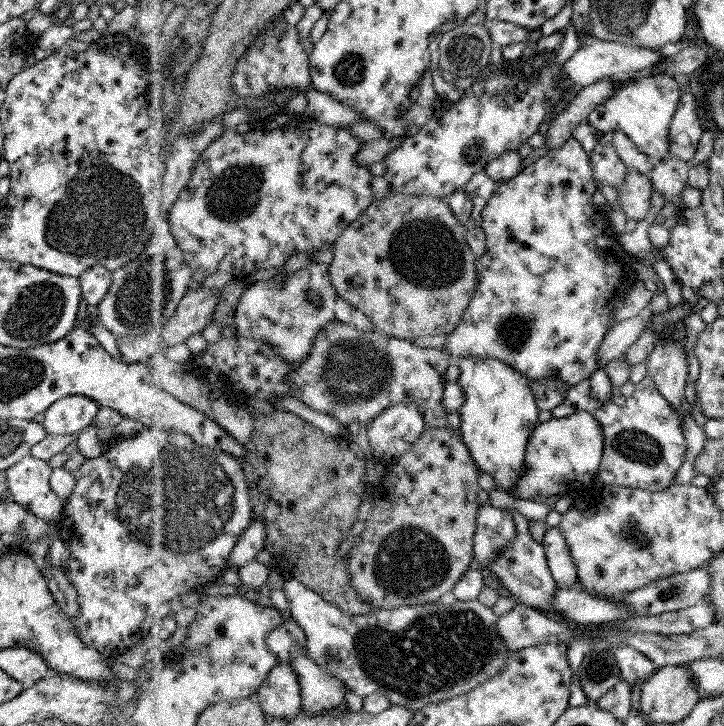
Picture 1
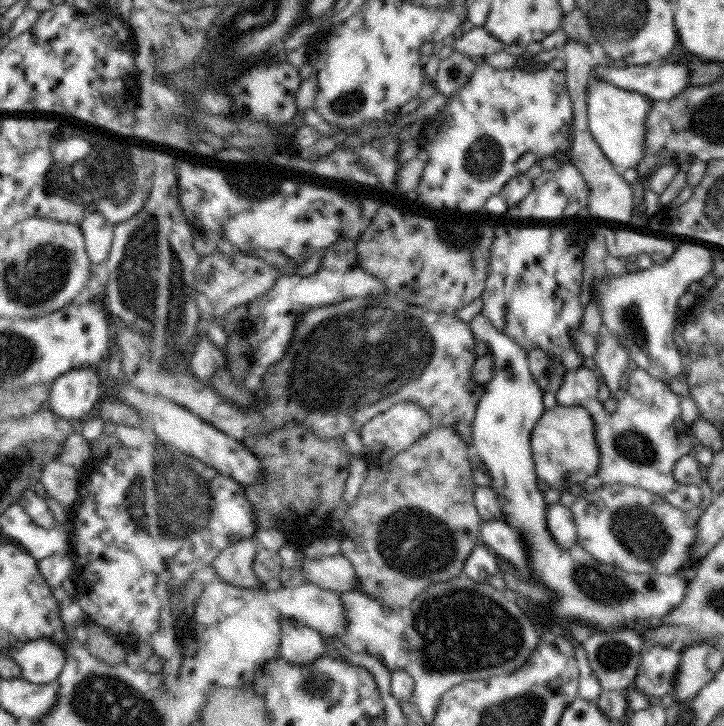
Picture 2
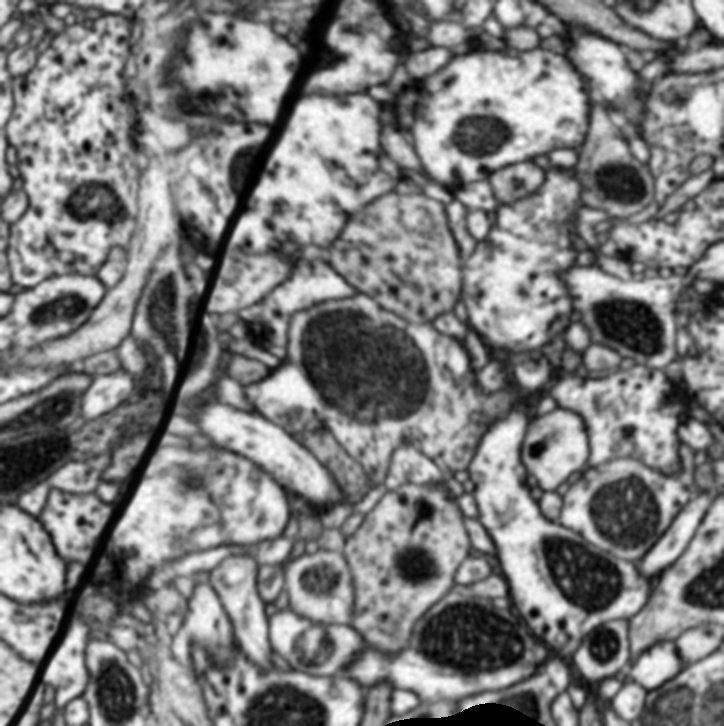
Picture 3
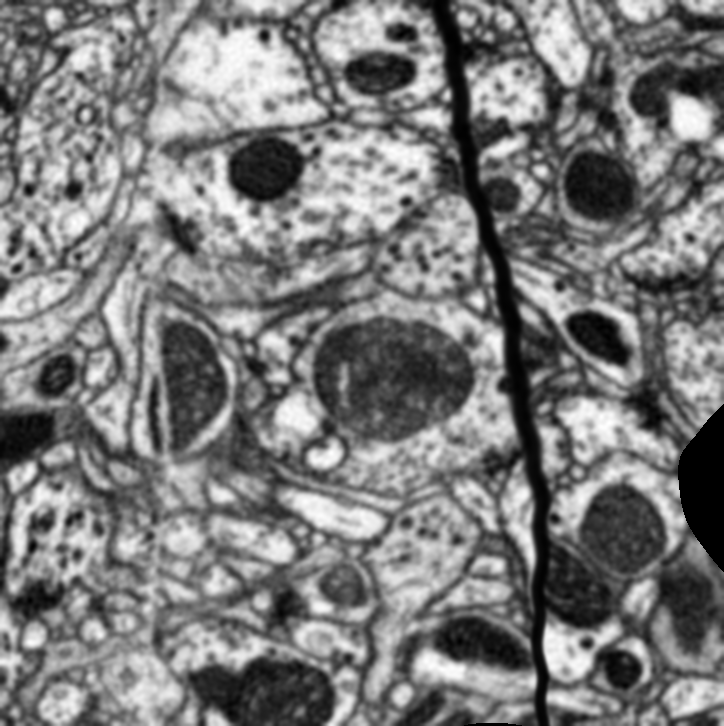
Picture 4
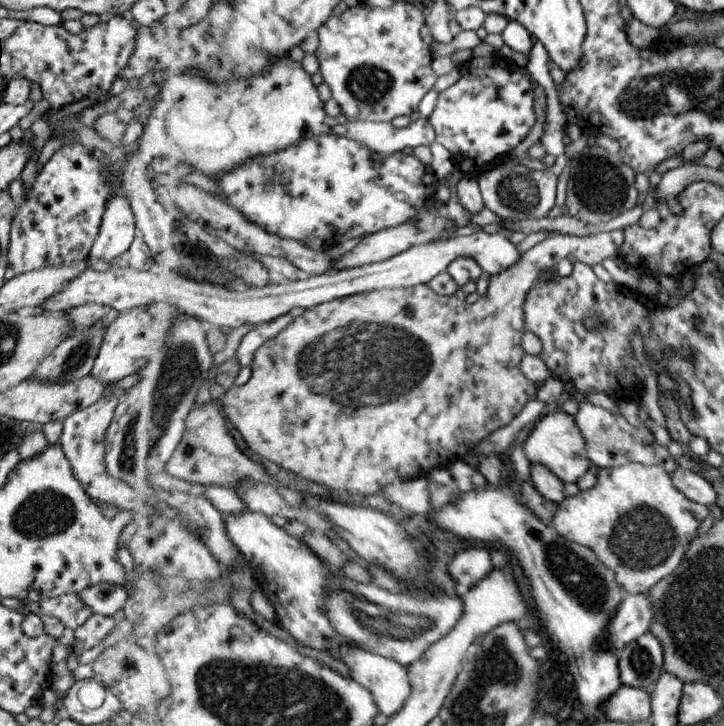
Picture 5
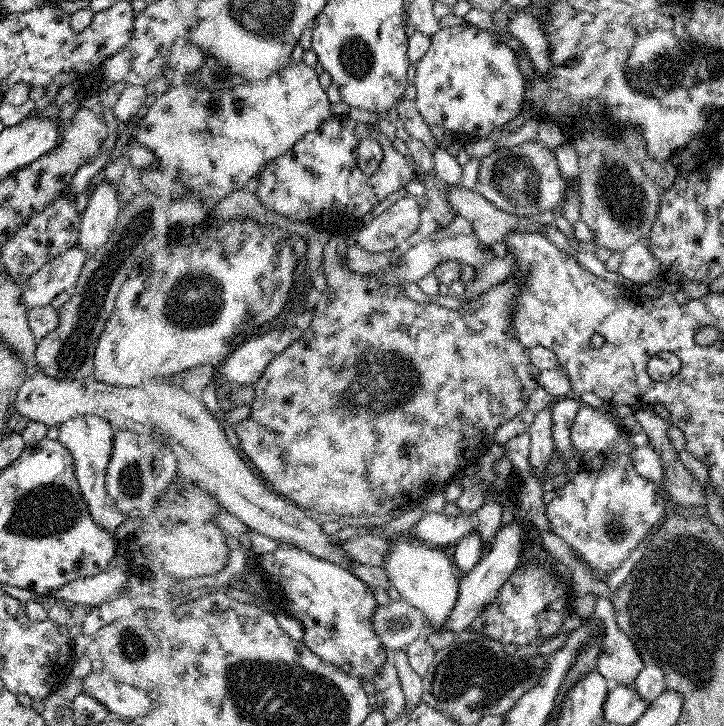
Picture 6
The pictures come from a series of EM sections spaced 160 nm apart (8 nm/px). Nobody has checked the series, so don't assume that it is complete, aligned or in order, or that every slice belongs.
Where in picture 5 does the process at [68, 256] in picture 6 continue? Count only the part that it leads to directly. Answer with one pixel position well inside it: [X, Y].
[35, 287]

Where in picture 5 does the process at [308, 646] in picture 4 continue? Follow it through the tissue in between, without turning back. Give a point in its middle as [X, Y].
[387, 680]

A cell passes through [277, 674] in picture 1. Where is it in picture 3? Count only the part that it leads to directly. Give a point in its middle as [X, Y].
[237, 581]

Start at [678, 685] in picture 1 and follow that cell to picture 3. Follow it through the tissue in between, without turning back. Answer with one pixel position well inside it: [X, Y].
[697, 644]

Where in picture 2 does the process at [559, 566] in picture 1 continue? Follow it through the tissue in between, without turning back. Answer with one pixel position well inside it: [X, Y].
[562, 522]

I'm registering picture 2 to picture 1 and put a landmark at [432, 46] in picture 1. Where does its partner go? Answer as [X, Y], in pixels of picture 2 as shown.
[428, 64]

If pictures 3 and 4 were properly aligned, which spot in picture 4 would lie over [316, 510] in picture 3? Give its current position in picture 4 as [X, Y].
[315, 526]

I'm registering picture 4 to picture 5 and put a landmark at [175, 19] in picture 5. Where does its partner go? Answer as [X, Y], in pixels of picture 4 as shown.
[164, 10]

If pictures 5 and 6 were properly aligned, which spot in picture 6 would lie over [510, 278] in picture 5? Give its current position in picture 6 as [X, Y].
[509, 287]

